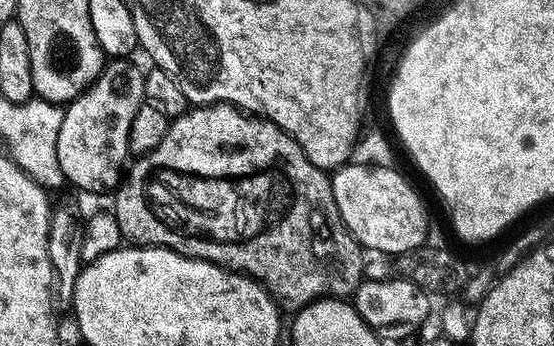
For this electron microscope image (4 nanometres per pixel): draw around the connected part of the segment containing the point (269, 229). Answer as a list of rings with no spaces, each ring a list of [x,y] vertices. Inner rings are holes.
[[[225,102],[197,104],[170,121],[167,136],[163,136],[159,148],[155,148],[149,154],[140,155],[134,162],[137,163],[134,166],[132,163],[128,167],[121,185],[117,187],[111,207],[111,213],[119,220],[122,239],[139,246],[166,246],[168,250],[185,254],[189,258],[201,258],[204,262],[213,262],[227,270],[247,274],[261,283],[274,298],[282,303],[290,302],[293,308],[306,306],[318,298],[348,299],[363,280],[361,274],[363,250],[354,240],[353,233],[345,228],[345,221],[339,216],[330,175],[307,158],[303,148],[291,135],[268,119],[250,116],[245,111]]]

